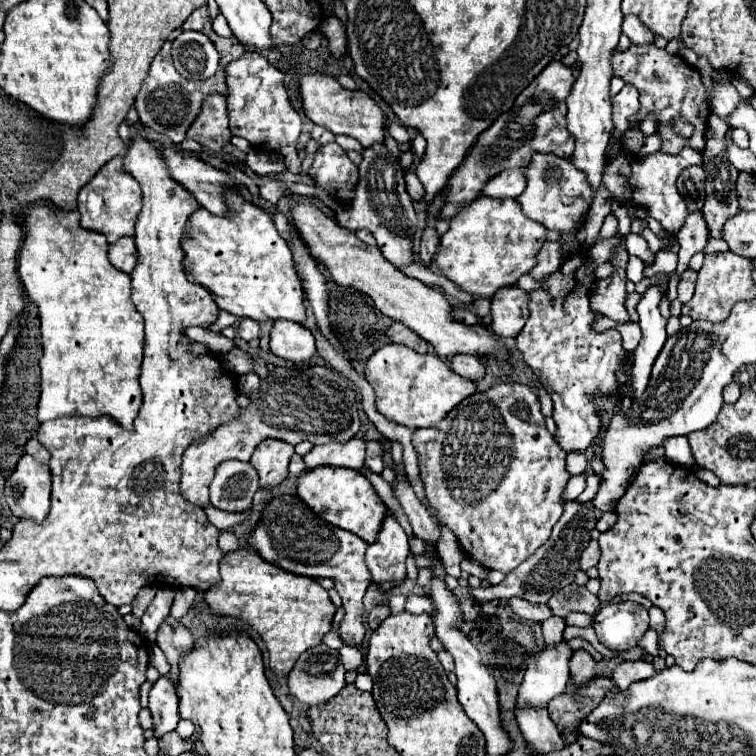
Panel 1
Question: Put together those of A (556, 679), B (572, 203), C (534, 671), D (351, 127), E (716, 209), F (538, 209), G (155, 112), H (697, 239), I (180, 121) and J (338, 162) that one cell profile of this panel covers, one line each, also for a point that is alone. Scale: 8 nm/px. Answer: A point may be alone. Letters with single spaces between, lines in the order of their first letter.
A C
B F
D
E
G I
H
J

